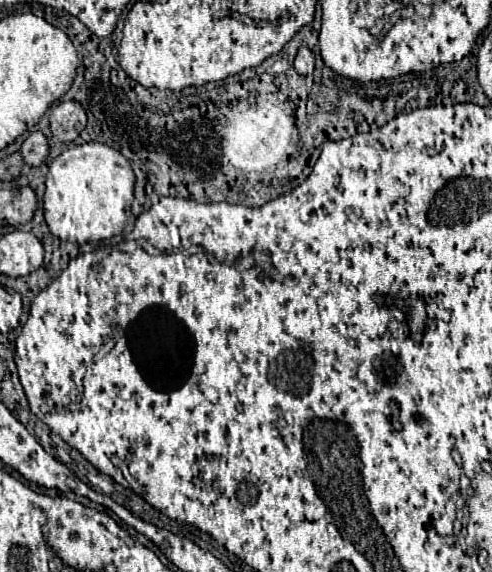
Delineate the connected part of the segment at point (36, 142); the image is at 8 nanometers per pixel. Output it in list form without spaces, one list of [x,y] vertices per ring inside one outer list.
[[[32,131],[32,133],[24,139],[24,143],[22,143],[22,147],[20,147],[20,155],[22,155],[24,163],[30,165],[30,167],[42,165],[42,163],[46,161],[46,155],[48,155],[48,141],[46,141],[44,133]]]

